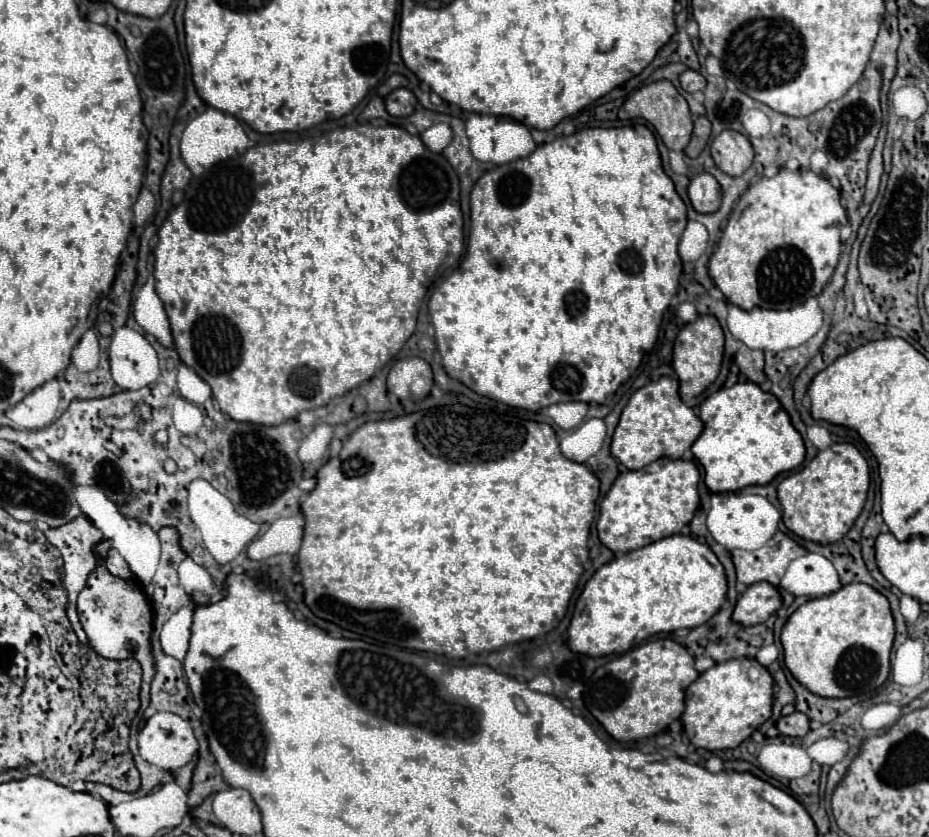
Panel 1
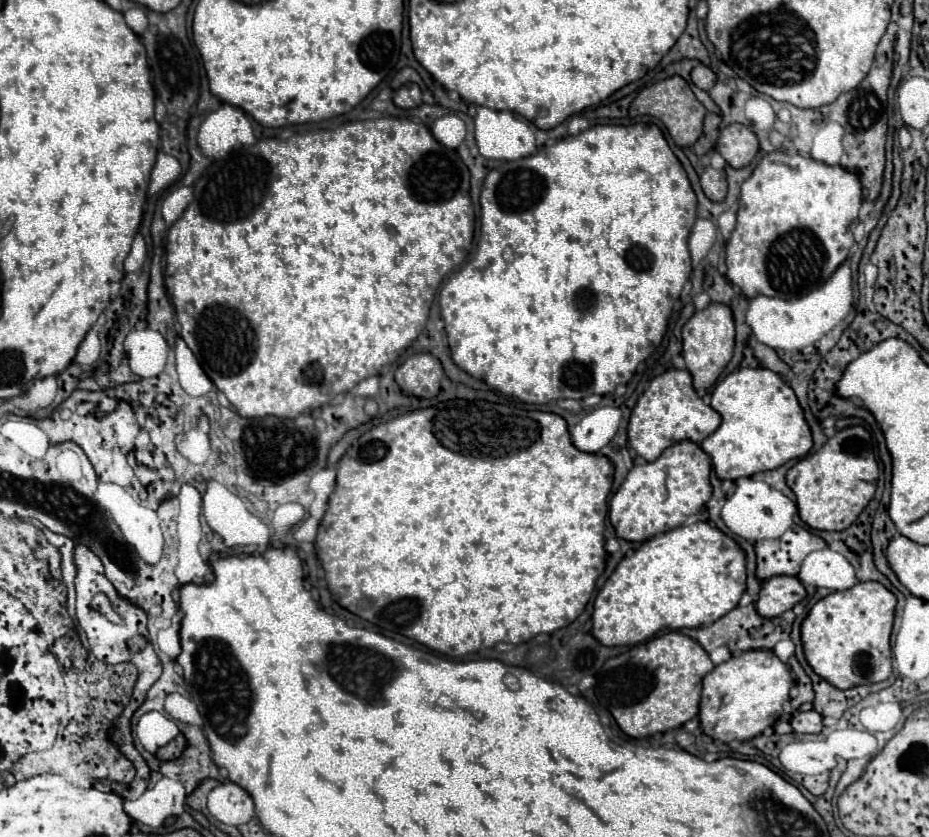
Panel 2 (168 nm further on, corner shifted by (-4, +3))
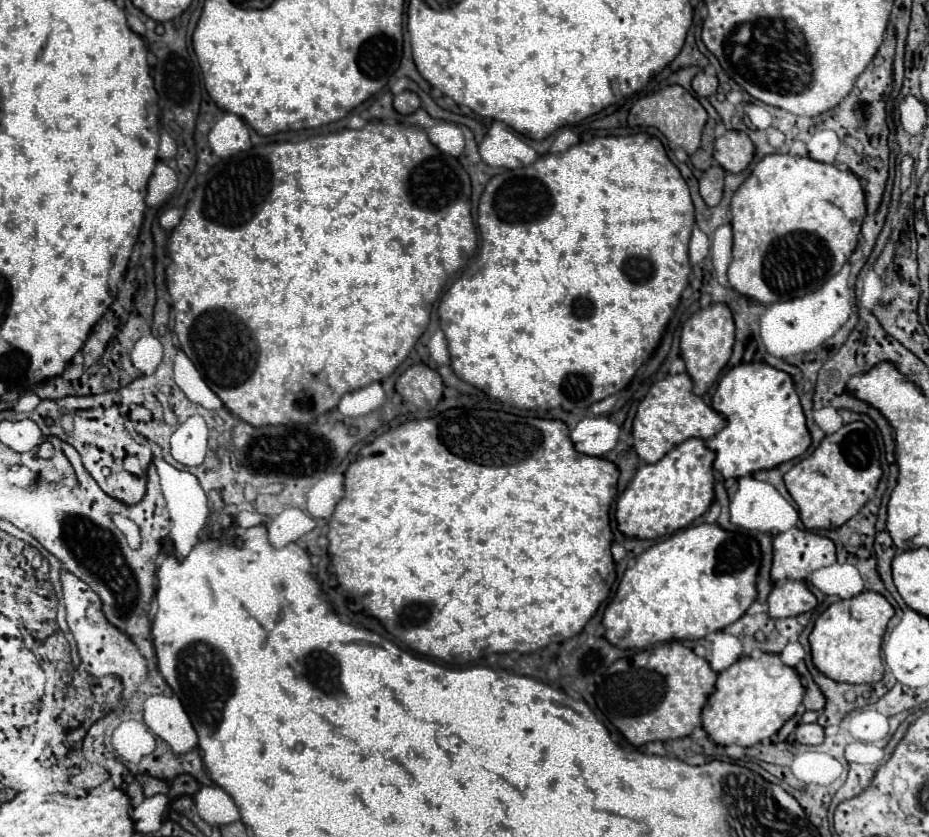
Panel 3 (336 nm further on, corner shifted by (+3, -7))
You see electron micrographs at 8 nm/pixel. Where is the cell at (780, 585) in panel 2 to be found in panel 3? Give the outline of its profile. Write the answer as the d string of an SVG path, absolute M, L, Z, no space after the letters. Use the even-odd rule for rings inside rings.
M785 581L785 585L773 587L767 597L769 617L783 619L805 613L817 605L815 595L807 589L805 581Z

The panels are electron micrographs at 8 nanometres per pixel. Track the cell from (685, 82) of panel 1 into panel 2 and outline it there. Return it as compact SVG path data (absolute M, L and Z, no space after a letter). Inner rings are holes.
M698 65L692 69L692 81L696 87L708 91L716 83L716 73L706 65Z

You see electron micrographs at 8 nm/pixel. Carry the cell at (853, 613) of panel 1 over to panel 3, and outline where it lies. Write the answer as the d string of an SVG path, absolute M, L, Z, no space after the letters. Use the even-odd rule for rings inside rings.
M863 591L851 599L829 605L815 621L809 635L813 665L837 683L877 683L883 679L881 641L889 619L893 617L891 603L875 593Z

